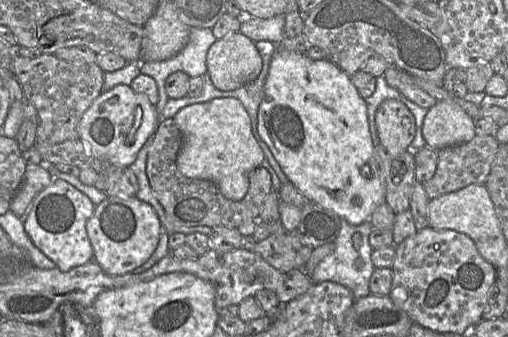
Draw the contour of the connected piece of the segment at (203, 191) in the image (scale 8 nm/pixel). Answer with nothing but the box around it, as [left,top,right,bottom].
[146,119,272,228]

